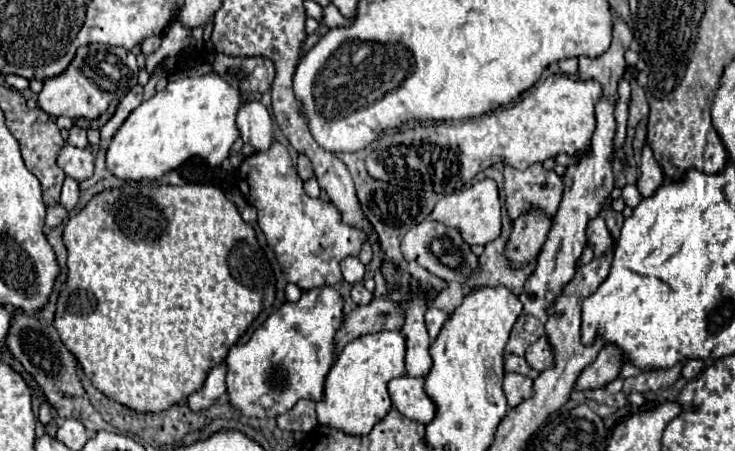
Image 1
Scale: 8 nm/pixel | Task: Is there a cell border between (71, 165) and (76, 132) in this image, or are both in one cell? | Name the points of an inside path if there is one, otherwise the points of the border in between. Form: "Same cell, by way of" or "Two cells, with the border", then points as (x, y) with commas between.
Two cells, with the border (66, 143), (73, 145), (74, 147), (78, 147), (78, 149), (89, 148)

